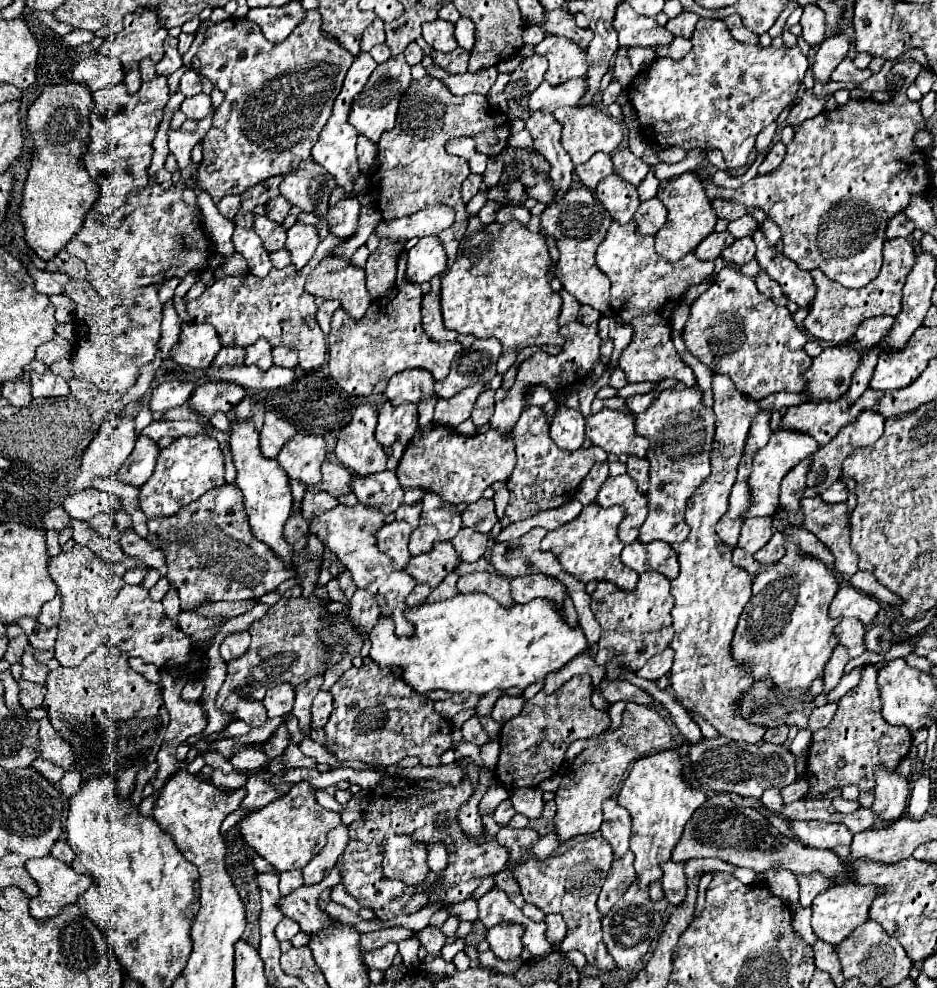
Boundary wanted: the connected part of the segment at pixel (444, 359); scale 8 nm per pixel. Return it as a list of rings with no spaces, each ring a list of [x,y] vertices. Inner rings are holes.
[[[406,252],[398,258],[398,276],[392,296],[370,304],[362,320],[350,318],[342,308],[332,316],[332,330],[328,334],[328,366],[330,376],[352,396],[382,394],[388,380],[410,368],[424,368],[432,372],[434,380],[442,380],[450,372],[450,362],[462,350],[458,342],[434,342],[426,336],[420,322],[420,284],[406,280]]]

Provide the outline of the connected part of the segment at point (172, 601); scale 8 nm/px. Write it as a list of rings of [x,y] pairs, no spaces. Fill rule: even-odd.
[[[170,590],[170,592],[164,596],[162,604],[164,604],[164,612],[166,612],[166,616],[172,620],[172,624],[176,624],[176,626],[178,626],[178,614],[180,614],[178,591]]]

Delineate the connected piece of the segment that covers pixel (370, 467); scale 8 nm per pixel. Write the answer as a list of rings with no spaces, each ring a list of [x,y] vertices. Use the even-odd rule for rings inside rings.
[[[360,404],[352,414],[352,422],[340,430],[336,458],[358,476],[370,476],[386,470],[388,454],[374,438],[376,422],[376,410],[370,404]]]

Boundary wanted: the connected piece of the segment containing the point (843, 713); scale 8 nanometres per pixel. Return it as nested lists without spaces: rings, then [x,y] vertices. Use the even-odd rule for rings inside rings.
[[[866,664],[862,672],[862,680],[856,688],[852,688],[846,696],[842,696],[836,716],[832,722],[814,732],[810,748],[808,748],[808,772],[806,778],[810,782],[808,798],[818,798],[820,794],[836,788],[856,784],[862,792],[874,788],[874,768],[878,764],[886,764],[888,768],[896,768],[908,754],[912,746],[912,734],[904,726],[890,726],[882,720],[880,714],[880,690],[876,684],[876,666]],[[844,760],[844,768],[838,768],[838,762]]]

